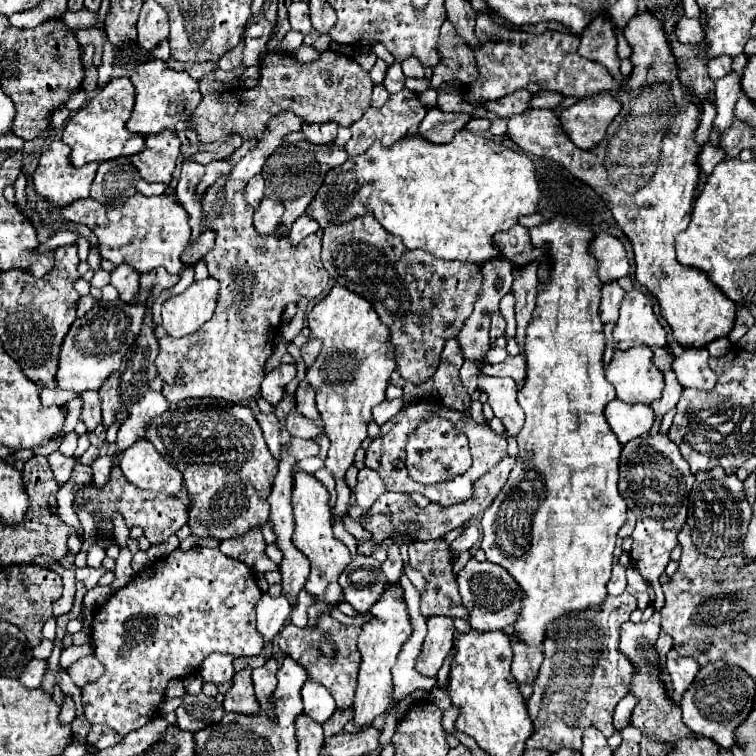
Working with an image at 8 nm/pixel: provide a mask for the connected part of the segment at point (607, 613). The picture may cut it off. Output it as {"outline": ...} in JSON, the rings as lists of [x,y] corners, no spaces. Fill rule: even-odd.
{"outline":[[[624,592],[620,596],[608,596],[602,604],[582,612],[564,614],[548,628],[542,646],[544,662],[528,702],[534,732],[526,740],[526,750],[580,750],[582,730],[590,726],[598,728],[606,738],[614,734],[612,712],[628,694],[634,674],[630,660],[618,648],[618,636],[620,626],[636,608],[636,598],[630,592]]]}

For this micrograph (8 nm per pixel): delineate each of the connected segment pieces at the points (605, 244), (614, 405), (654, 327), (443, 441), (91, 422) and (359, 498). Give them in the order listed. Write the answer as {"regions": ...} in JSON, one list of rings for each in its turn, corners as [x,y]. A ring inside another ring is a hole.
{"regions":[[[[606,232],[596,234],[596,238],[590,242],[590,254],[598,262],[598,276],[602,284],[618,280],[628,274],[630,264],[628,264],[626,248],[612,234]]],[[[618,398],[608,402],[606,420],[610,428],[616,432],[620,444],[626,444],[632,438],[648,434],[654,424],[654,412],[646,404],[628,404]]],[[[640,290],[624,294],[620,320],[614,328],[614,342],[632,342],[640,346],[666,346],[666,332],[652,312],[650,298]]],[[[430,418],[424,422],[406,444],[406,466],[410,472],[410,478],[422,484],[436,484],[444,482],[456,474],[462,474],[470,468],[472,458],[468,452],[468,438],[448,420],[442,418]]],[[[88,390],[80,398],[84,400],[84,408],[82,408],[80,418],[86,424],[86,428],[92,432],[100,424],[100,396],[98,396],[98,390]]],[[[362,468],[358,472],[358,482],[356,482],[356,488],[354,488],[354,496],[356,496],[356,502],[362,510],[370,510],[370,506],[386,492],[386,486],[384,482],[380,480],[380,476],[370,470],[370,468]]]]}

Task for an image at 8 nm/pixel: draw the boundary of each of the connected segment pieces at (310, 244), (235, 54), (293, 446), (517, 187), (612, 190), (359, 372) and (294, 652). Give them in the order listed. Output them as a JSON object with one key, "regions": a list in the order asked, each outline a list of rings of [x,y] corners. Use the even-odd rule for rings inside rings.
{"regions":[[[[220,176],[208,190],[202,202],[204,208],[204,228],[216,230],[216,244],[204,256],[210,276],[220,282],[220,296],[214,316],[202,324],[194,334],[184,338],[164,336],[160,338],[160,354],[156,358],[156,368],[164,380],[164,398],[170,404],[176,404],[186,398],[222,398],[226,402],[242,402],[252,398],[260,390],[260,380],[264,378],[264,362],[272,354],[272,340],[280,332],[284,306],[288,302],[298,302],[302,298],[316,298],[326,288],[330,276],[320,260],[320,236],[310,234],[300,244],[290,242],[290,234],[278,236],[278,232],[260,236],[252,224],[252,208],[242,196],[244,182],[226,180]],[[236,272],[254,272],[250,282],[238,282]]],[[[242,40],[236,48],[232,48],[232,52],[226,52],[226,54],[218,60],[218,68],[222,68],[222,70],[232,70],[232,68],[236,68],[236,66],[242,62],[242,50],[244,50],[244,40]]],[[[292,438],[290,444],[282,446],[282,452],[292,452],[292,456],[296,456],[296,460],[302,460],[306,456],[316,456],[318,454],[318,444],[314,444],[314,440],[302,440],[302,438]]],[[[458,132],[448,144],[432,144],[420,136],[404,138],[390,148],[374,142],[364,154],[350,158],[346,164],[328,172],[324,184],[312,200],[312,218],[320,222],[320,232],[328,220],[352,220],[372,210],[378,222],[392,234],[400,236],[410,250],[426,250],[442,260],[488,262],[496,258],[494,234],[518,224],[520,216],[534,214],[540,202],[540,188],[532,160],[510,150],[482,134]]],[[[638,12],[628,24],[626,24],[626,40],[632,46],[632,64],[634,70],[630,76],[622,76],[618,70],[608,68],[614,80],[620,80],[618,92],[610,92],[616,100],[620,100],[622,110],[620,114],[612,120],[612,124],[606,130],[604,140],[598,144],[598,148],[592,150],[580,150],[574,146],[564,130],[558,124],[558,116],[552,110],[542,110],[542,108],[530,108],[528,112],[522,112],[518,116],[512,116],[508,122],[508,136],[526,152],[536,154],[536,156],[546,156],[562,164],[566,170],[570,170],[576,178],[592,186],[608,204],[608,208],[614,214],[614,220],[622,228],[622,232],[630,238],[634,256],[636,256],[636,280],[648,288],[652,296],[656,296],[660,304],[660,312],[664,320],[670,324],[672,334],[676,342],[684,348],[702,348],[708,346],[712,340],[728,336],[734,330],[736,324],[736,312],[738,306],[736,302],[730,302],[728,296],[722,296],[718,292],[716,284],[708,280],[706,272],[700,272],[698,268],[688,268],[682,266],[676,260],[674,252],[674,234],[680,234],[686,230],[690,224],[690,214],[692,214],[692,204],[696,196],[696,186],[700,182],[700,166],[698,166],[698,156],[702,146],[694,140],[696,130],[702,118],[702,110],[698,108],[696,96],[682,84],[664,84],[664,76],[668,72],[676,72],[678,64],[672,54],[670,40],[662,28],[662,22],[654,18],[650,12]]],[[[334,286],[330,294],[312,308],[308,326],[312,336],[322,342],[322,352],[306,370],[306,380],[316,390],[316,406],[324,422],[324,432],[330,438],[326,468],[336,480],[334,518],[342,522],[352,494],[344,474],[354,464],[354,454],[368,436],[372,408],[386,400],[386,386],[390,384],[396,362],[392,360],[392,346],[388,344],[388,328],[380,322],[372,304],[344,286]]],[[[318,616],[316,626],[306,626],[306,628],[296,628],[294,624],[286,624],[282,632],[278,634],[278,646],[282,652],[293,658],[302,668],[308,672],[308,680],[320,682],[334,698],[338,708],[350,708],[354,700],[354,690],[356,690],[356,678],[358,678],[358,664],[360,664],[360,652],[356,648],[356,640],[362,632],[362,626],[344,626],[338,620],[326,616]],[[322,642],[332,642],[336,648],[334,656],[322,656],[320,644]]]]}

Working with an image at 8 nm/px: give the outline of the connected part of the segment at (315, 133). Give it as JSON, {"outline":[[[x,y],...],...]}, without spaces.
{"outline":[[[324,122],[324,124],[302,124],[302,132],[308,142],[318,144],[318,146],[328,146],[336,138],[338,126],[334,122]]]}

